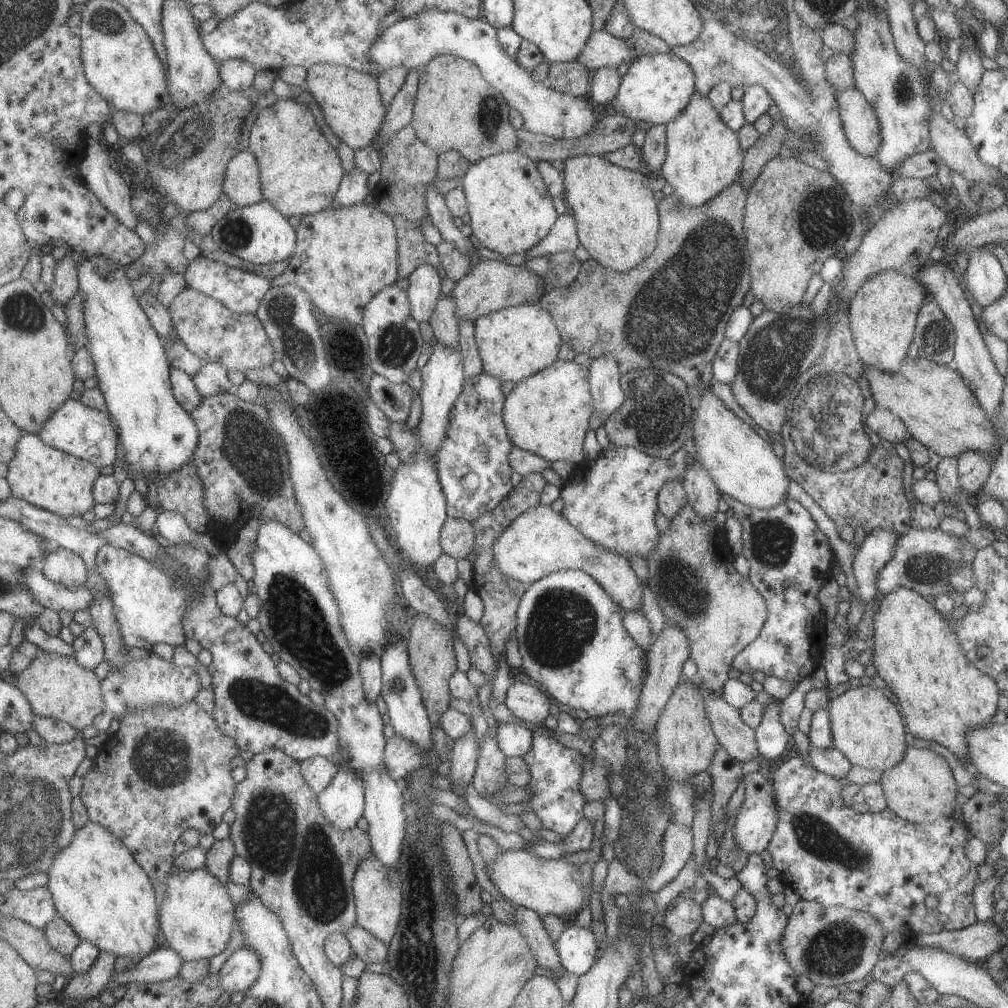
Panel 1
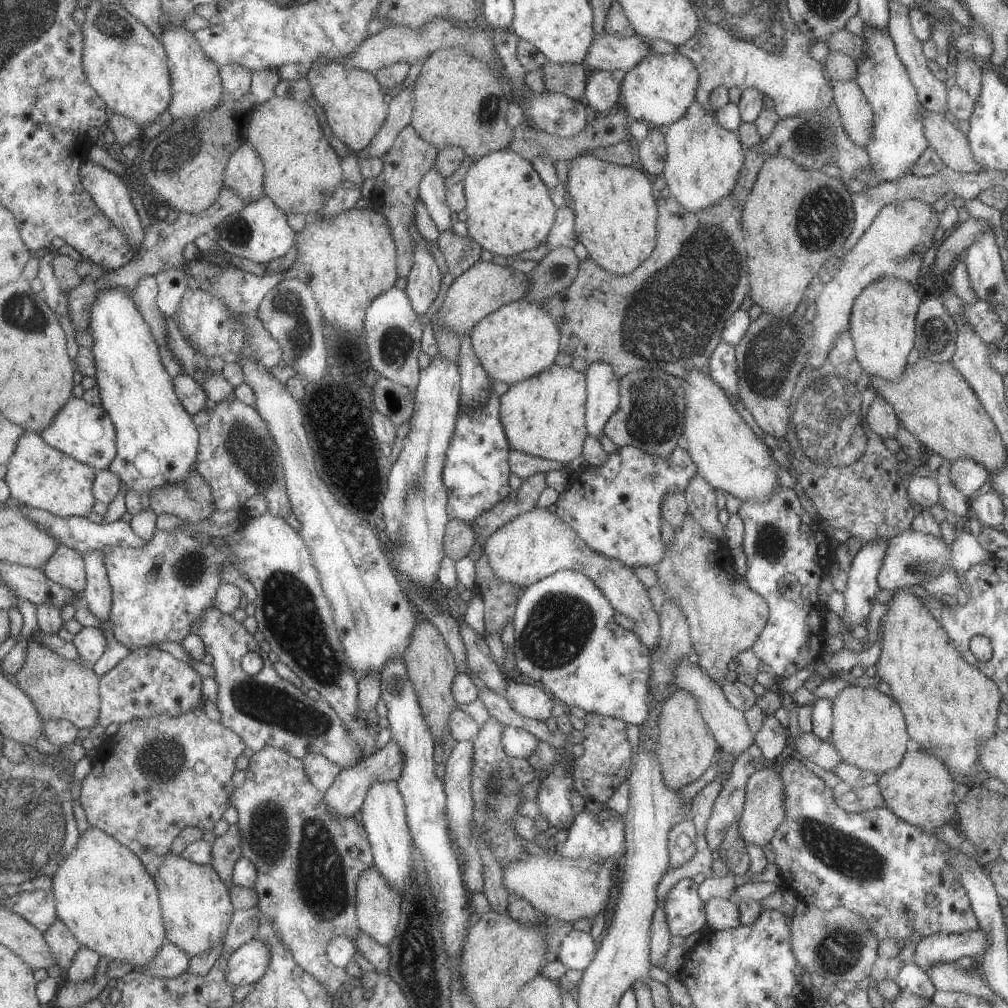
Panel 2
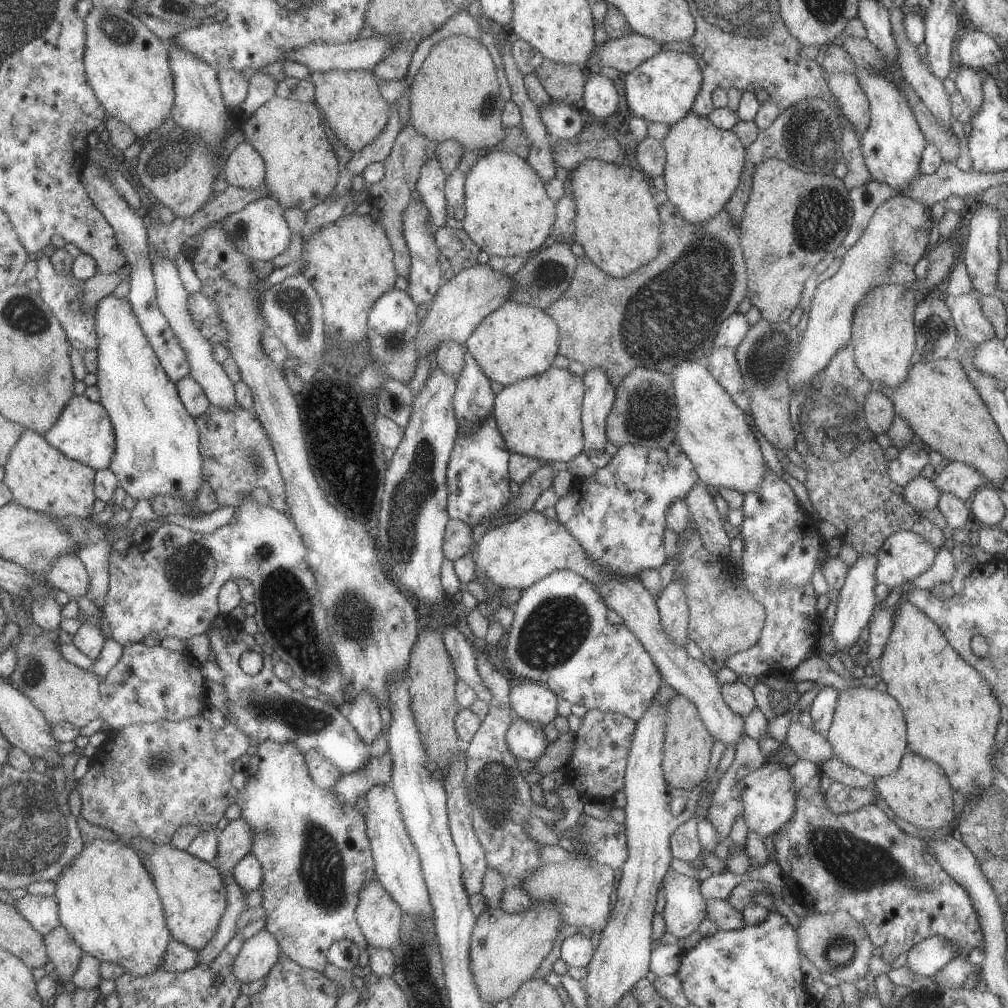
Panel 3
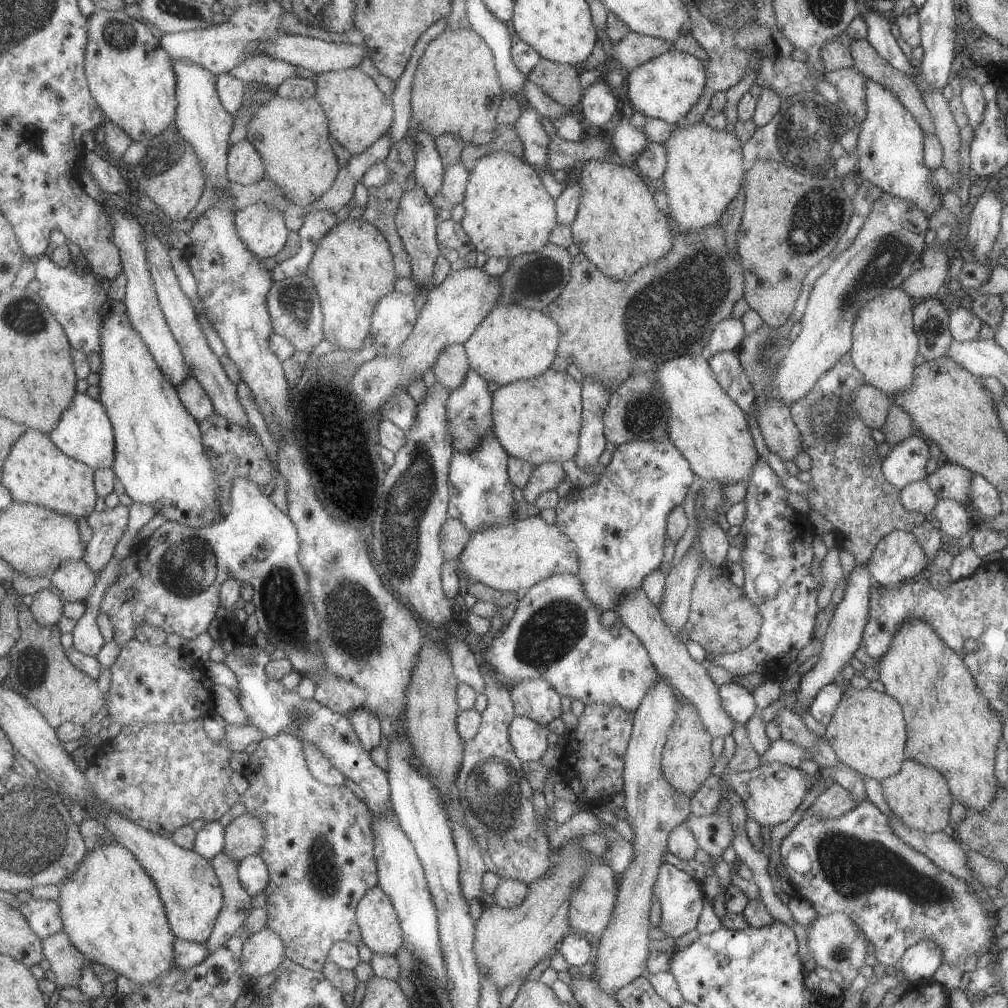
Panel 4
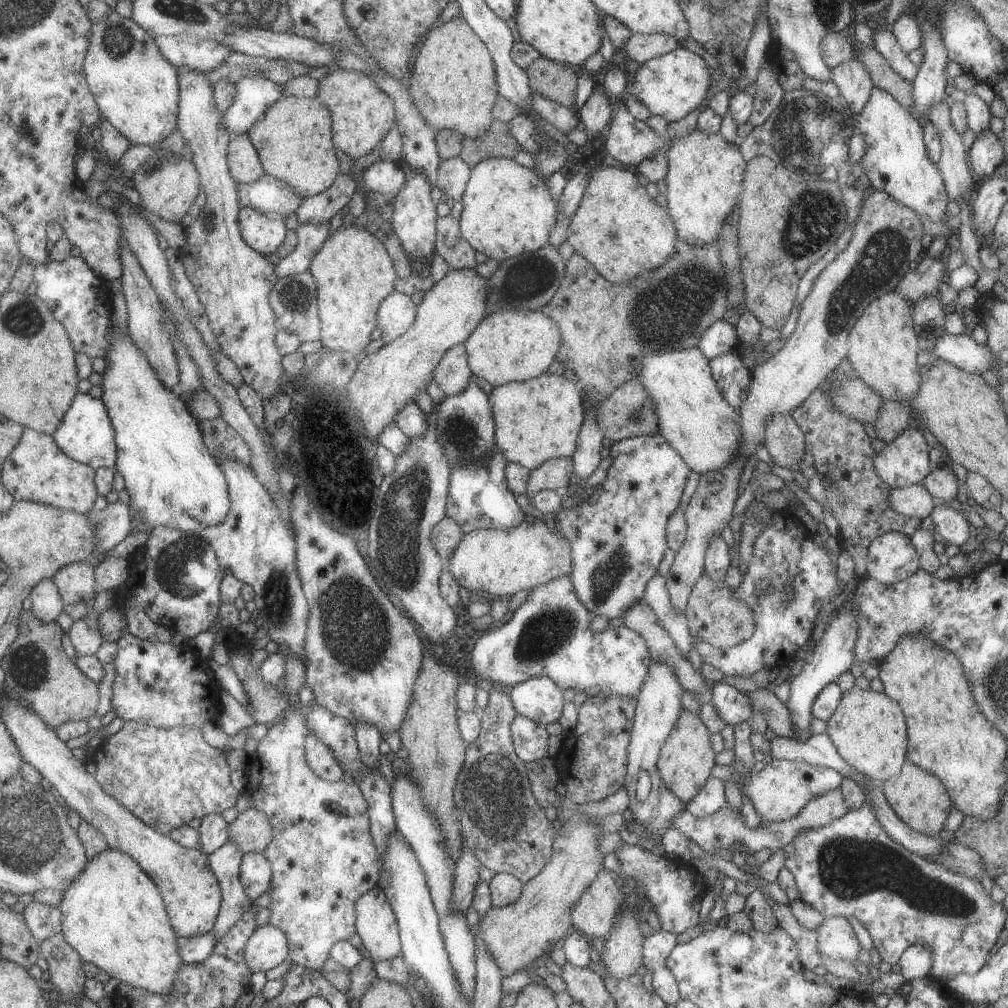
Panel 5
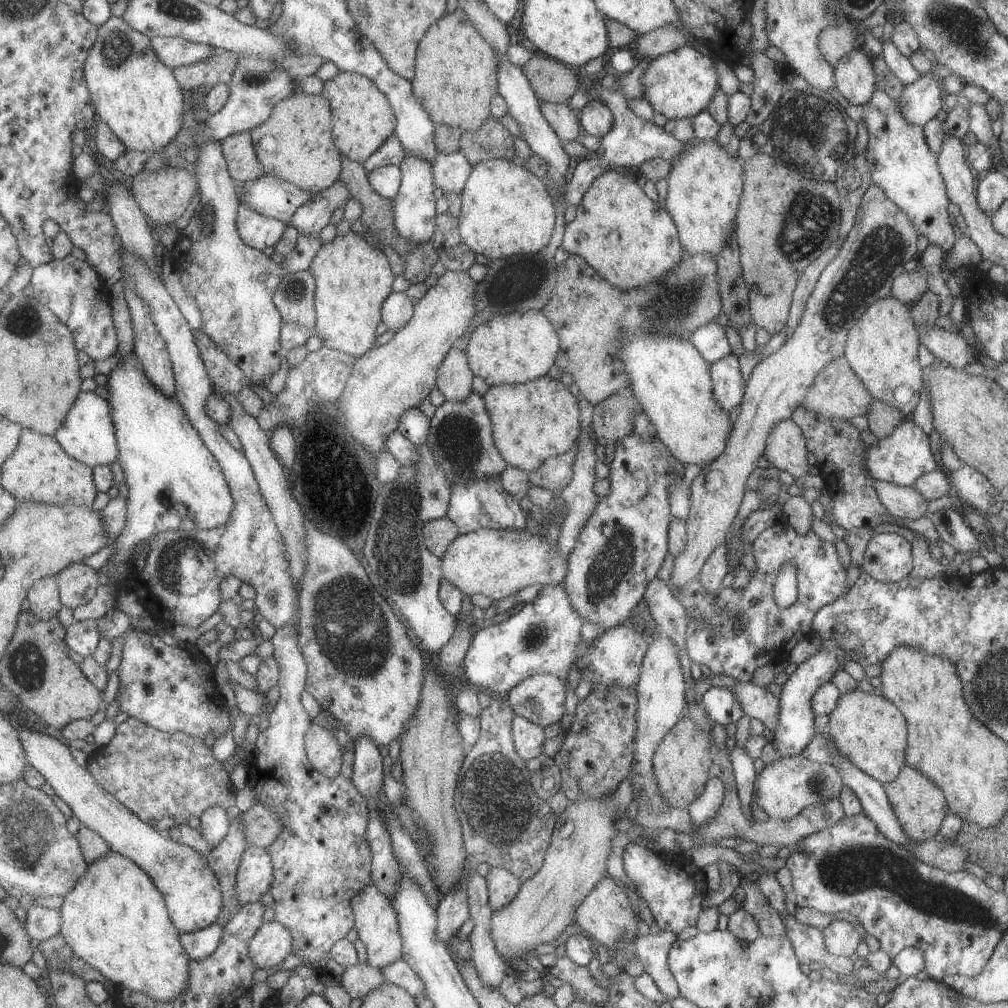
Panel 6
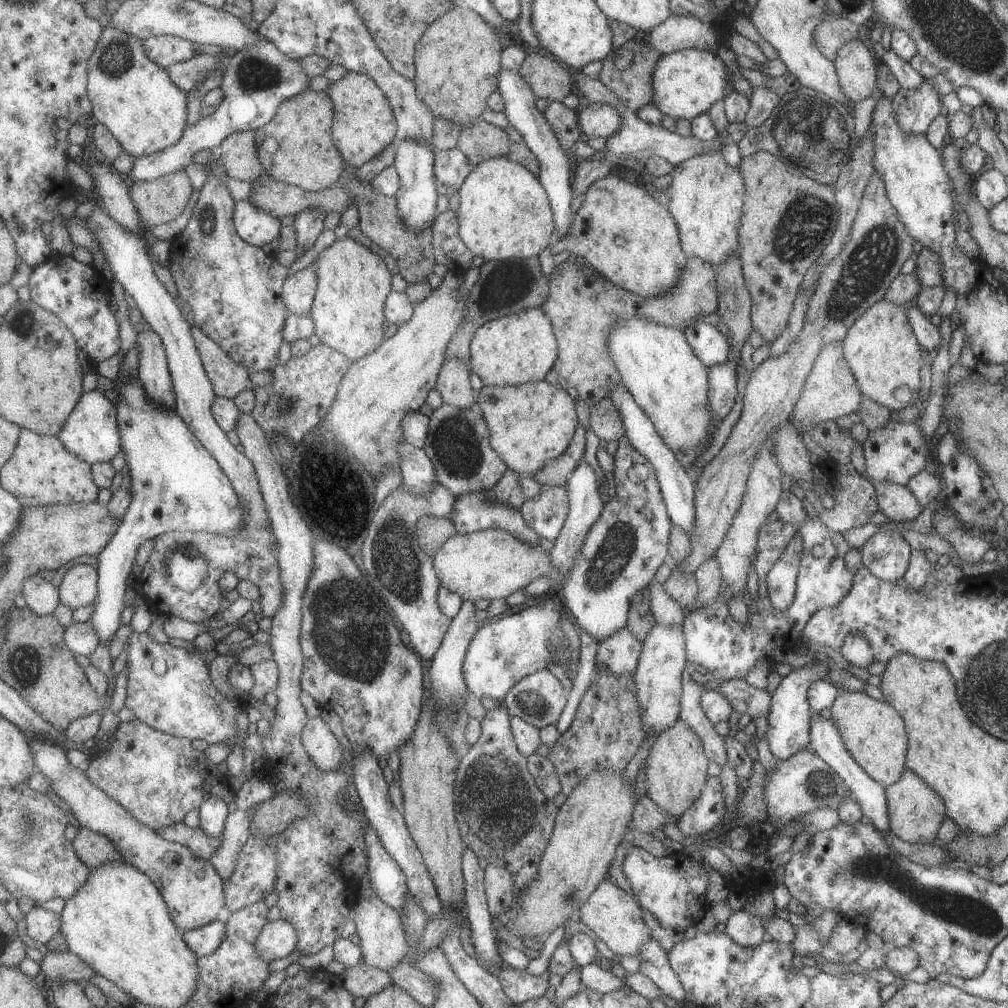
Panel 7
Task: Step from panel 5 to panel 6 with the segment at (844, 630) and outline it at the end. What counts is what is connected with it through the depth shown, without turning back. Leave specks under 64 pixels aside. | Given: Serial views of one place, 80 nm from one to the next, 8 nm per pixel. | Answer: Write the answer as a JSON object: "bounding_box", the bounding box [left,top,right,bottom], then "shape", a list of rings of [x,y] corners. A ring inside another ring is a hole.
{"bounding_box":[772,637,847,757],"shape":[[[833,637],[821,641],[820,648],[812,656],[797,665],[796,670],[788,676],[782,685],[782,692],[778,698],[778,719],[775,730],[772,732],[772,745],[778,750],[780,756],[790,757],[799,755],[801,750],[818,731],[813,726],[814,714],[811,708],[813,693],[821,684],[829,682],[830,678],[843,668],[843,662],[847,660],[846,652],[836,643]]]}

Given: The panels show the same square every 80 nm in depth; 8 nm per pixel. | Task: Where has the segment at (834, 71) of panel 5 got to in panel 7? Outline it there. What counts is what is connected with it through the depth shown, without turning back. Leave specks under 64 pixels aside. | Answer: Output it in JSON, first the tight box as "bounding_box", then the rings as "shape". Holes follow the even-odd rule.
{"bounding_box":[832,38,876,104],"shape":[[[858,38],[846,42],[838,51],[832,62],[844,96],[854,104],[871,96],[876,85],[876,65],[873,58]]]}

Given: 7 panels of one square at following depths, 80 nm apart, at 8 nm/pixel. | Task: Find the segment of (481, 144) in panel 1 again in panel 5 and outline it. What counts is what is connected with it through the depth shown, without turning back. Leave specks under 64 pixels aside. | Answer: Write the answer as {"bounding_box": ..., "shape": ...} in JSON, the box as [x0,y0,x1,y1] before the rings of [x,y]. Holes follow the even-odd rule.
{"bounding_box":[407,14,498,139],"shape":[[[460,14],[429,30],[412,64],[407,87],[415,110],[433,132],[449,129],[474,139],[488,131],[493,120],[492,106],[498,95],[494,64],[485,44]]]}

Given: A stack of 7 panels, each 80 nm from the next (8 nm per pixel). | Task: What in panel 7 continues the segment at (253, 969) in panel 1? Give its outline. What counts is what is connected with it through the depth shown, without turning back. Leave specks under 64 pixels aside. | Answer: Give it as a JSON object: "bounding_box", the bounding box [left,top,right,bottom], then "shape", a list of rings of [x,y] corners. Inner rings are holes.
{"bounding_box":[255,919,296,962],"shape":[[[277,919],[268,921],[256,936],[255,950],[261,958],[269,962],[276,958],[289,956],[296,946],[296,932],[287,921]]]}

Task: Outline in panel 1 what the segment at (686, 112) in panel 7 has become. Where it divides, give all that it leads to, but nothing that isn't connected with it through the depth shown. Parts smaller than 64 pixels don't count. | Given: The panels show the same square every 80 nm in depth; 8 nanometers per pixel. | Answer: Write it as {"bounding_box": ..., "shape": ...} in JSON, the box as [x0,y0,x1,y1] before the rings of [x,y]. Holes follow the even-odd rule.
{"bounding_box":[604,52,694,125],"shape":[[[671,52],[654,55],[639,53],[620,78],[617,94],[610,100],[604,112],[617,112],[632,121],[664,125],[685,108],[694,92],[694,74],[684,60]]]}

